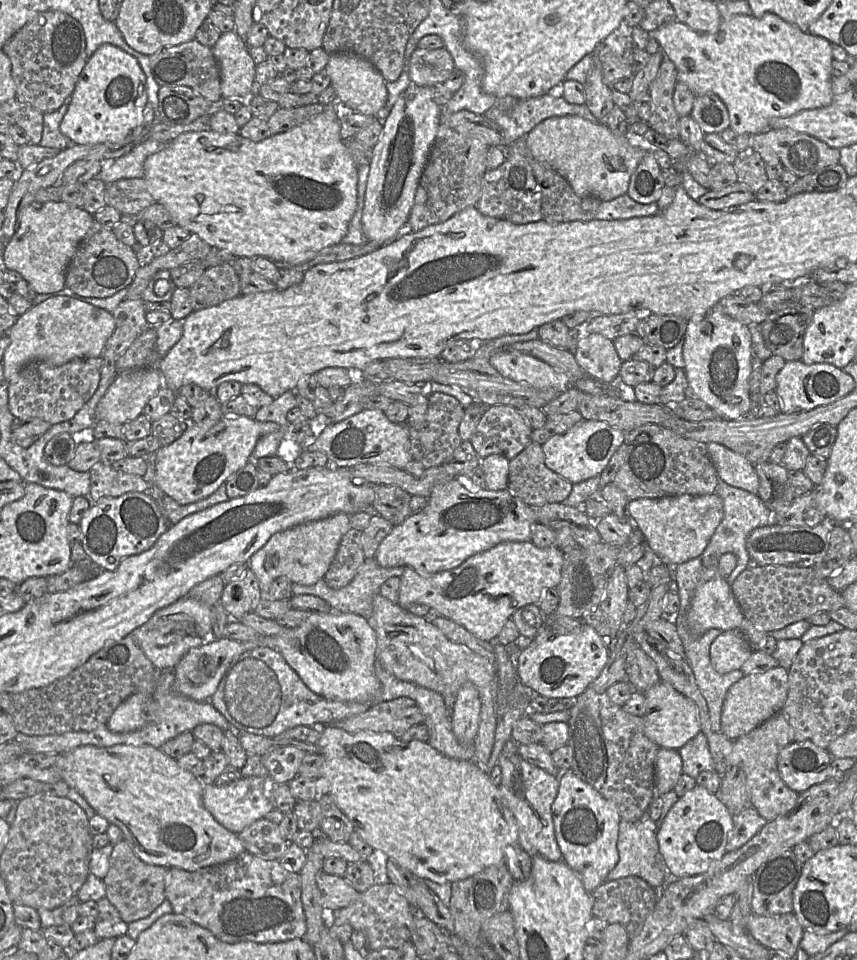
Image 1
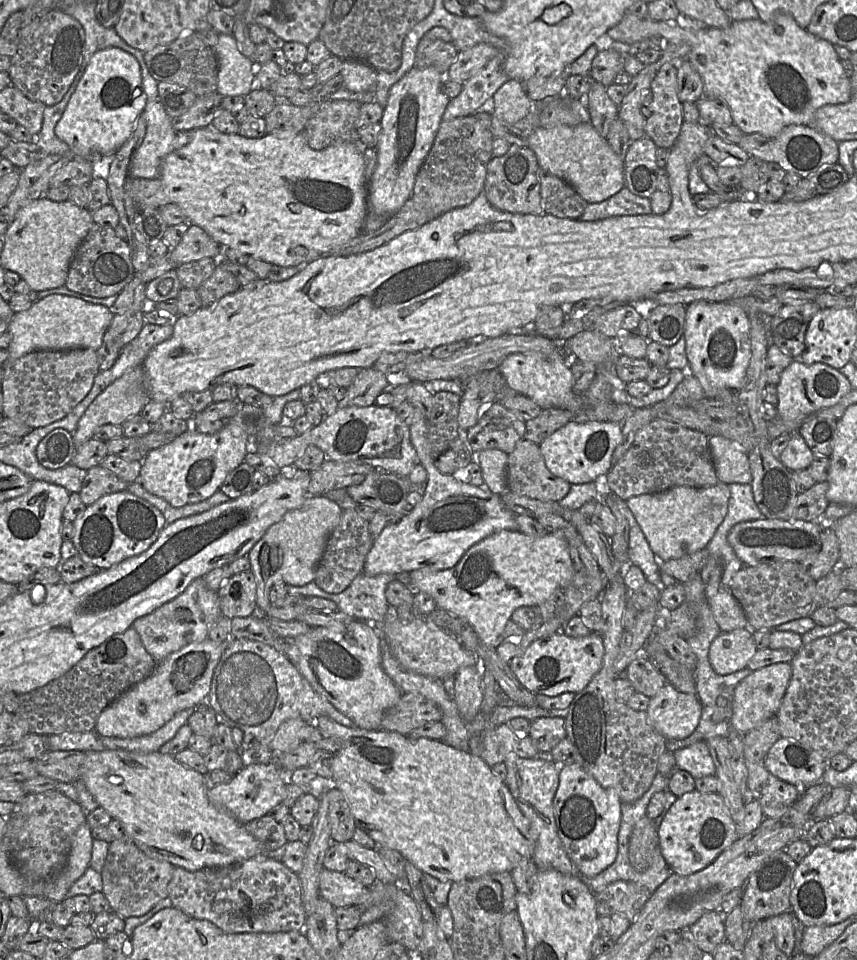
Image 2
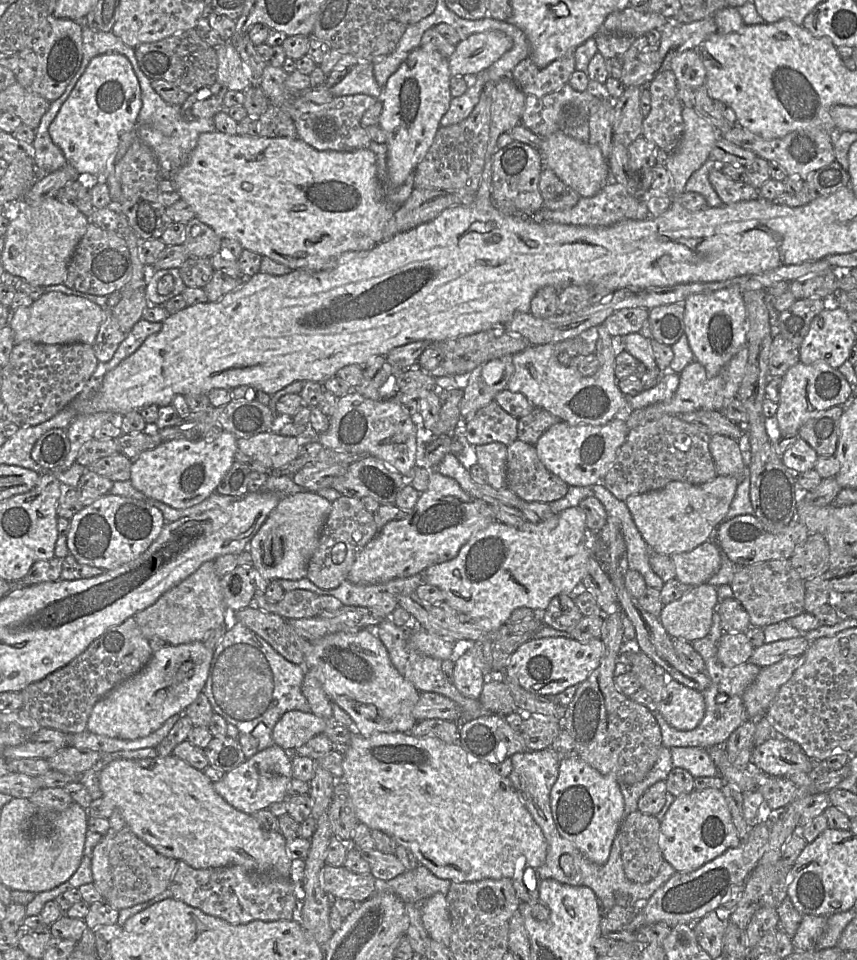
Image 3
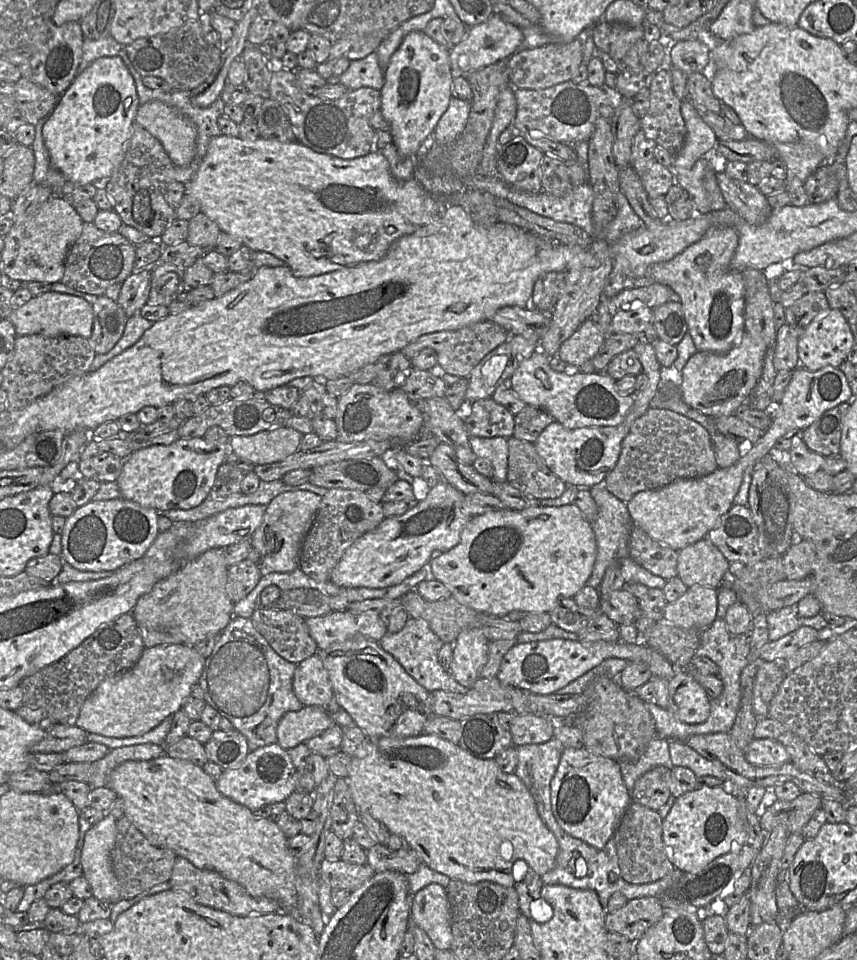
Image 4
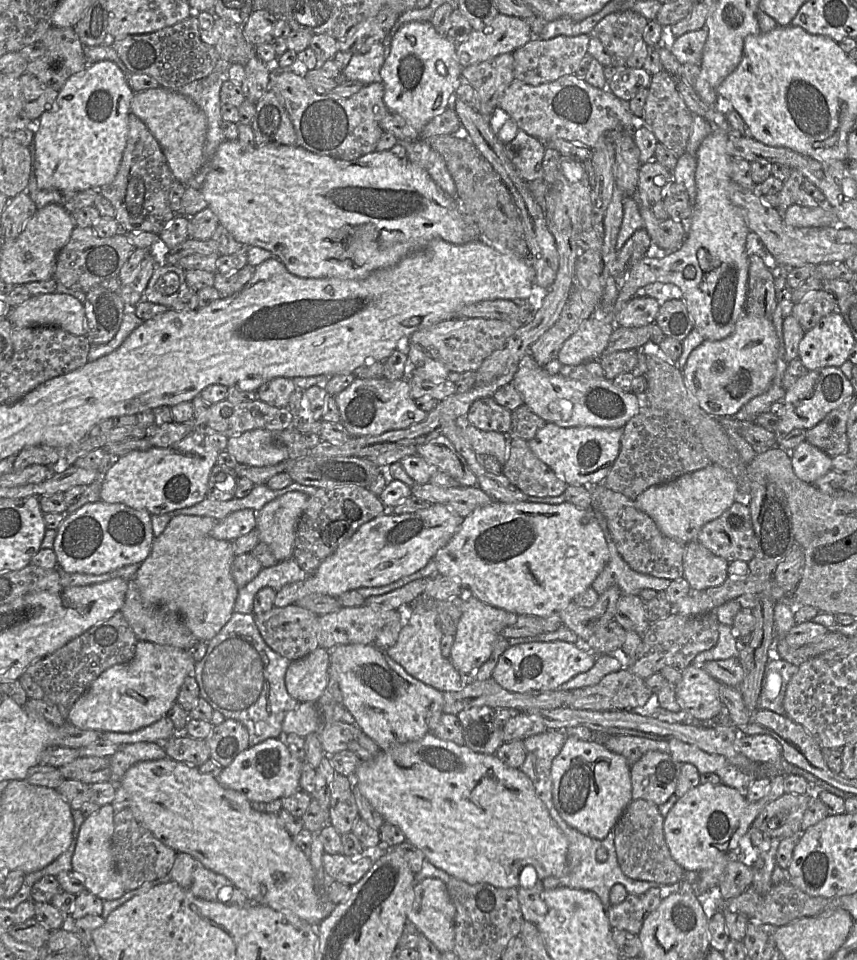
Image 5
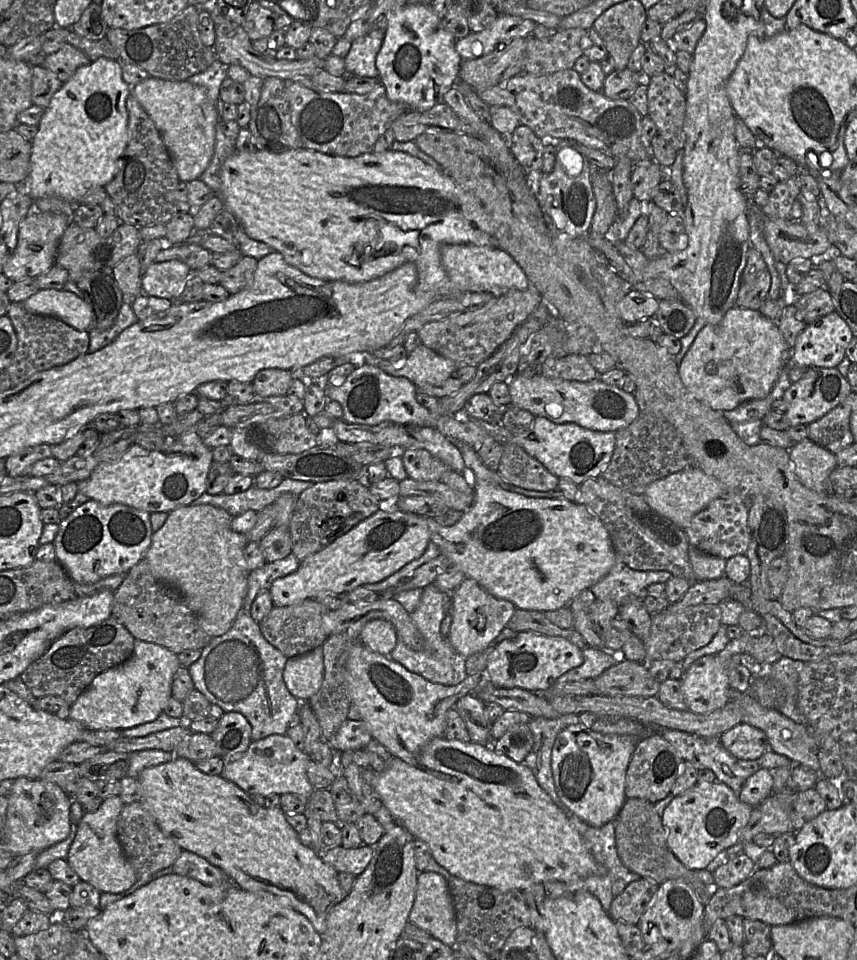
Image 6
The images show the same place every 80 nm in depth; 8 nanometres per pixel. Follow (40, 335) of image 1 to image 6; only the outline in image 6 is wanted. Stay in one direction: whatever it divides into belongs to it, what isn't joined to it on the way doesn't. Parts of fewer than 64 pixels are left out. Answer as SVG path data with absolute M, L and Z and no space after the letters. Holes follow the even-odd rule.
M39 290L23 305L30 313L57 317L79 331L89 331L92 324L91 305L70 291Z

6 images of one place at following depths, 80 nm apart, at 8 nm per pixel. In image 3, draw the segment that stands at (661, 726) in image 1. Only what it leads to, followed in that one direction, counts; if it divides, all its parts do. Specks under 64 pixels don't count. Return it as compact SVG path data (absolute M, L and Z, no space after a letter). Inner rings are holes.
M668 679L664 698L659 703L653 702L653 707L672 727L682 731L696 728L706 709L702 692L673 679Z

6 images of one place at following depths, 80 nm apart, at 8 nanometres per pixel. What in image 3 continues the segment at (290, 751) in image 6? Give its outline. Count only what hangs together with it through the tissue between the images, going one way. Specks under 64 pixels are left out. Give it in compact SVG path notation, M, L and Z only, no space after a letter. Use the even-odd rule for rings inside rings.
M274 744L225 773L220 781L213 783L213 787L216 793L231 806L252 815L274 803L286 801L287 789L292 778L290 753Z

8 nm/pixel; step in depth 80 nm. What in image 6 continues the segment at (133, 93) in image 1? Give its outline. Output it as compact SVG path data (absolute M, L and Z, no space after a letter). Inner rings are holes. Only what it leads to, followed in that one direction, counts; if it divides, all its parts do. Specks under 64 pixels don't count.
M100 57L79 67L53 95L38 125L30 156L30 197L34 200L57 197L75 203L90 189L105 187L121 168L121 157L128 143L126 99L131 88L122 78L118 61Z

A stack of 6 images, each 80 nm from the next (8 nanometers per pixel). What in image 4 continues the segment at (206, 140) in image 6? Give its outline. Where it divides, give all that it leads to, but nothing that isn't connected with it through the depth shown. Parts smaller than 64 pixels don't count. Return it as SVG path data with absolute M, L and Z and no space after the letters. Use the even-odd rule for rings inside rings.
M157 100L139 105L135 122L162 144L174 166L188 166L196 154L196 127L177 110Z

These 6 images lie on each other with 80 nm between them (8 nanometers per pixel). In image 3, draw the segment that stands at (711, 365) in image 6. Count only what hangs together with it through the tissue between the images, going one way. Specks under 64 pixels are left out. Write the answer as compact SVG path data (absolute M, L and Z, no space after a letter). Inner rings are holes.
M747 345L742 347L714 377L708 377L704 366L695 359L679 373L680 382L673 396L665 401L630 411L626 418L629 430L663 415L676 415L699 410L718 410L737 397L748 362Z

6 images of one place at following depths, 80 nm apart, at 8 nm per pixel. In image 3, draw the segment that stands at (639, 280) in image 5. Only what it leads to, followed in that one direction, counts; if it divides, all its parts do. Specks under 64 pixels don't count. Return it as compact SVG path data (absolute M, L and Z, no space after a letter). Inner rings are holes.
M726 288L712 293L692 294L684 300L684 308L684 333L687 335L694 359L704 366L708 377L714 377L747 345L747 313L743 293L739 289Z

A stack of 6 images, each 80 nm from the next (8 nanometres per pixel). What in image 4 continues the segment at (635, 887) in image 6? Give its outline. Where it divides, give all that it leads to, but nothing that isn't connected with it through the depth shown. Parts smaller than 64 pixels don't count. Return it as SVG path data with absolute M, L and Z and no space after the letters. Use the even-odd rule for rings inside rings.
M652 896L628 900L622 908L614 912L606 913L605 926L608 932L624 935L629 940L636 943L650 927L662 919L664 911L659 897Z

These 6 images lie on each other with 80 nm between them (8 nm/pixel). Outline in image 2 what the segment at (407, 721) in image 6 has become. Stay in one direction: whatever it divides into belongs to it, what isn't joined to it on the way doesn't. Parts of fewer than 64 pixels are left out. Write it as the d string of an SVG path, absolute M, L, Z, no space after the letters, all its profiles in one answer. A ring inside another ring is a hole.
M353 620L347 624L311 627L307 633L292 640L287 658L296 665L301 675L319 695L348 716L354 726L360 729L379 730L386 711L397 704L403 695L382 667L381 634L373 624L365 621Z

